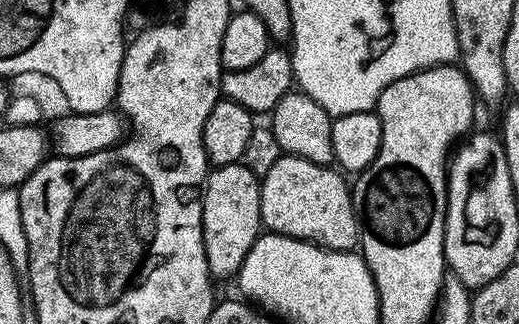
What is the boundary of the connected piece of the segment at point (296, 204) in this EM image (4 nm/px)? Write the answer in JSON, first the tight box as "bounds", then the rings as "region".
{"bounds":[260,154,359,251],"region":[[[281,154],[260,180],[261,221],[266,232],[316,243],[326,251],[353,251],[359,243],[359,220],[353,210],[350,184],[332,166],[324,167],[298,155]]]}

